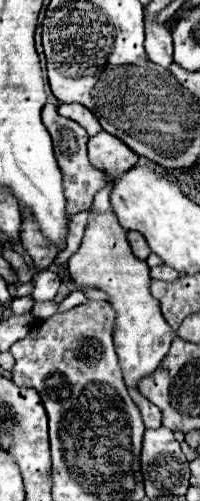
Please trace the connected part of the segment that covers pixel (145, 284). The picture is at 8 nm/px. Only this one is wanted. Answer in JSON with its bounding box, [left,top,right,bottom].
[69,210,173,388]

